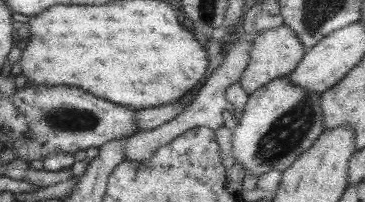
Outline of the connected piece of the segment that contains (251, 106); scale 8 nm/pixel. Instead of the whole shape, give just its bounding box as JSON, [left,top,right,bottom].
[232,75,325,178]

